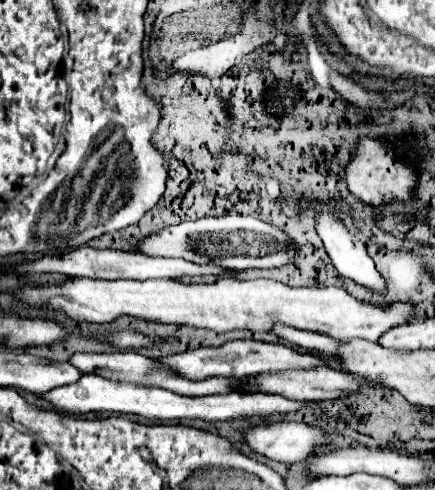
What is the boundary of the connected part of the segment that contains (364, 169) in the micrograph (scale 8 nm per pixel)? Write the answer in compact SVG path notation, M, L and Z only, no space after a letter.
M362 138L356 146L354 160L346 166L346 184L348 190L362 202L372 206L382 206L390 200L410 198L418 184L418 174L412 168L412 164L406 158L400 158L390 146L382 144L380 140Z

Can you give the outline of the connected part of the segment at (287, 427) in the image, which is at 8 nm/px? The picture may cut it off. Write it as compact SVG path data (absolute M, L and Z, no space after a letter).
M274 422L248 430L248 446L278 462L306 462L320 446L330 446L330 436L304 422Z

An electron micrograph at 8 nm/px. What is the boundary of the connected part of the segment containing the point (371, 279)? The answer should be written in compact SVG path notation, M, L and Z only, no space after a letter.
M326 210L316 214L316 232L324 242L334 268L342 276L370 288L372 292L384 292L384 280L374 268L366 246L336 218L334 212Z

